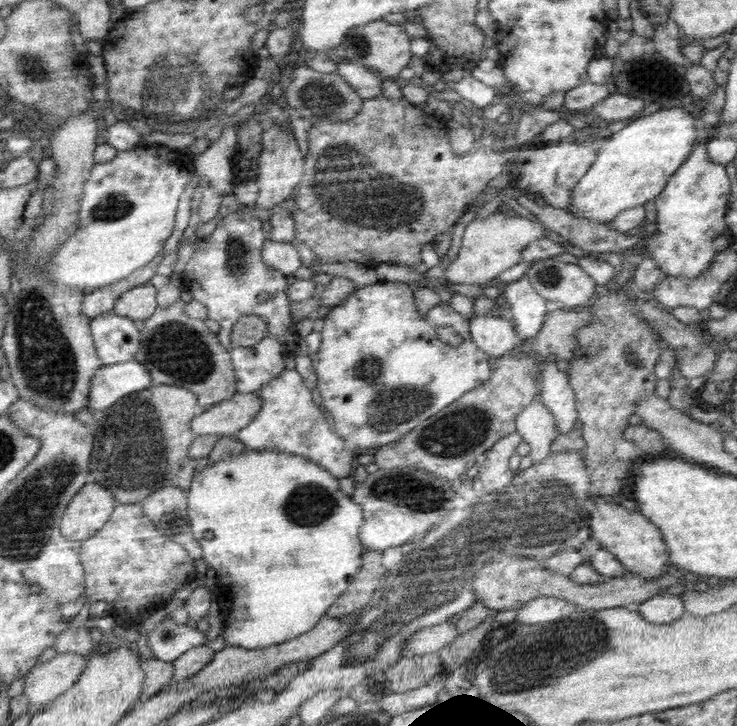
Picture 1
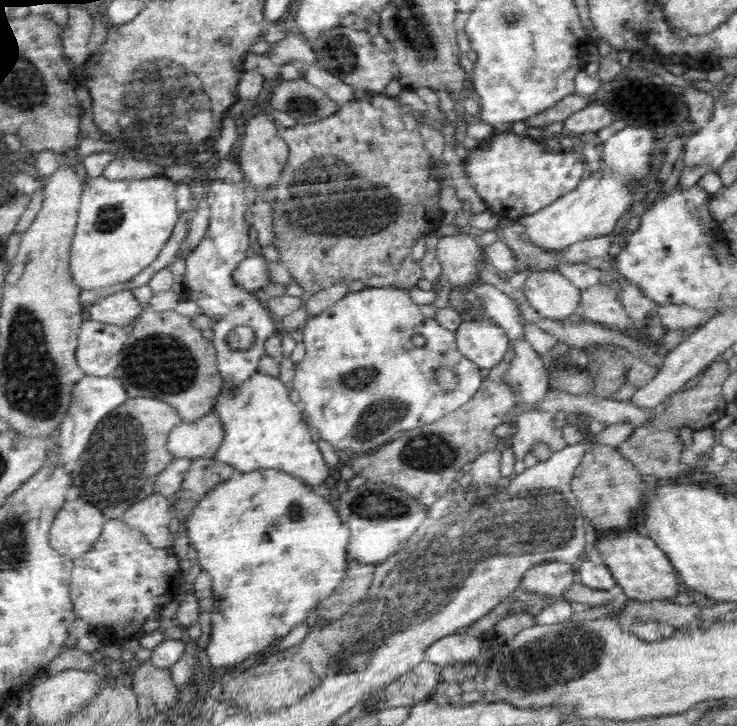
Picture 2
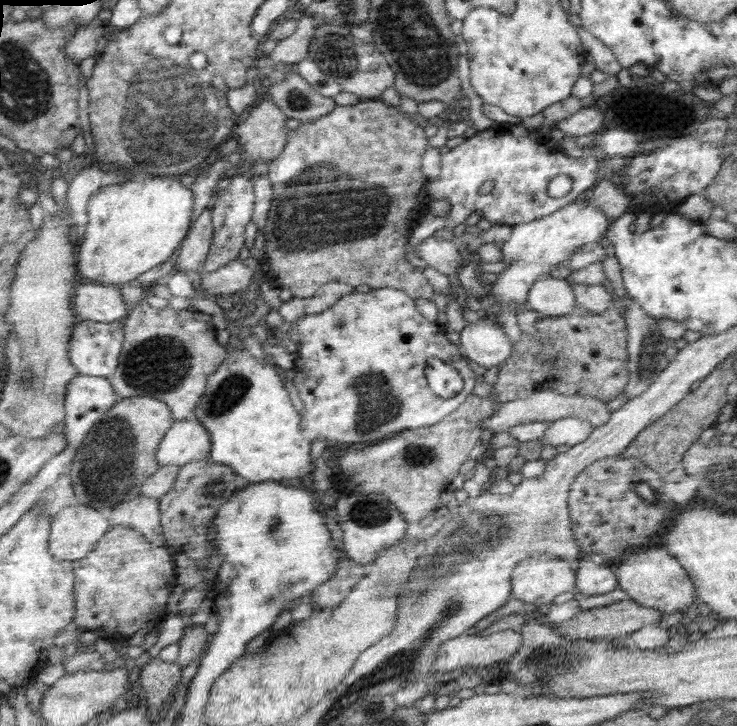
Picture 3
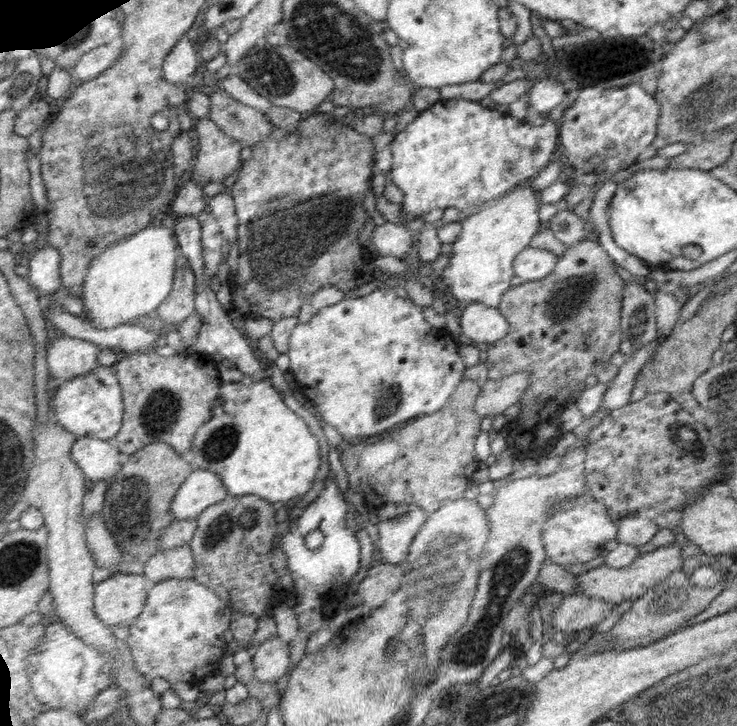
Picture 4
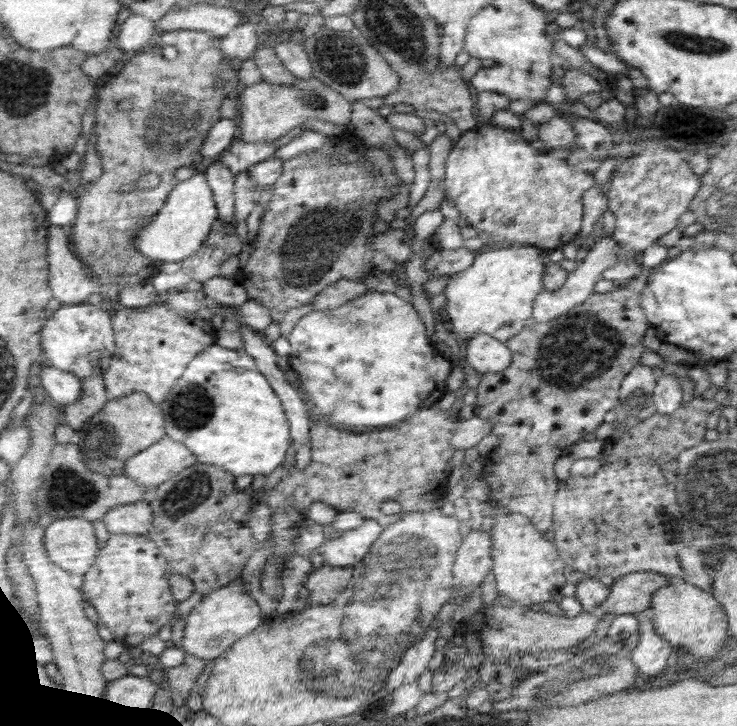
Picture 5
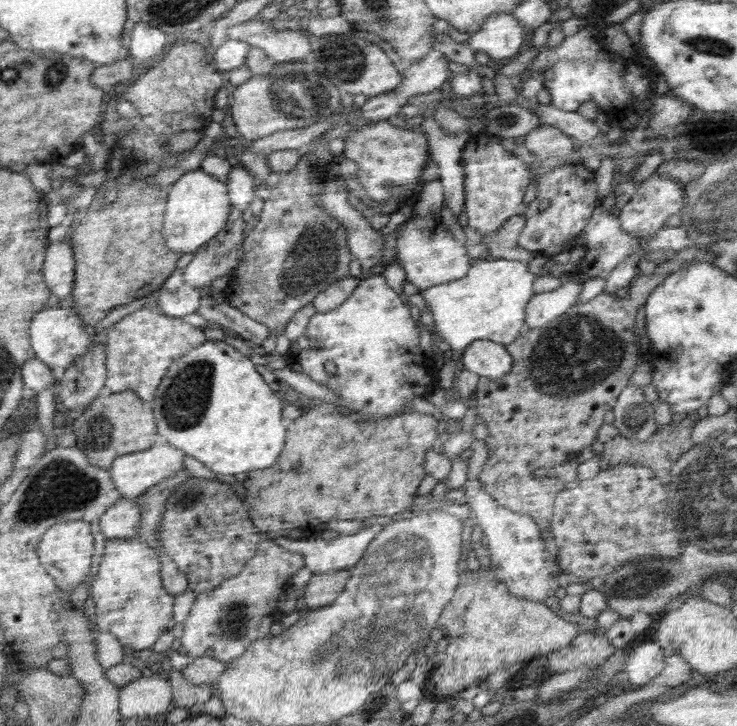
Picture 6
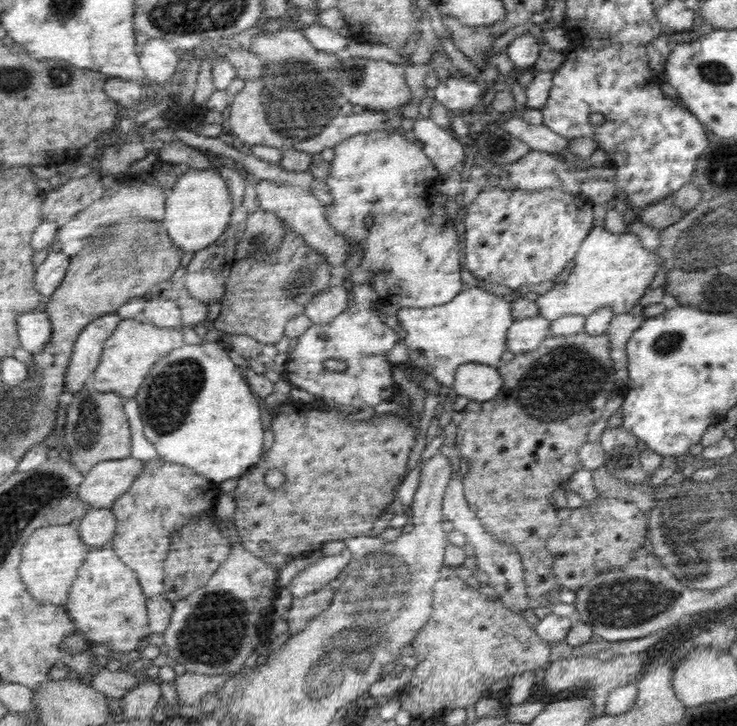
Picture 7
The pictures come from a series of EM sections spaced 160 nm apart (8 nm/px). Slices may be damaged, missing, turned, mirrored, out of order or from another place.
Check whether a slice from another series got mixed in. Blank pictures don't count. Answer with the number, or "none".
none

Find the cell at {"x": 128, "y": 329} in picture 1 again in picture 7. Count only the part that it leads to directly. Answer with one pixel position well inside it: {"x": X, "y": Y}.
{"x": 35, "y": 328}

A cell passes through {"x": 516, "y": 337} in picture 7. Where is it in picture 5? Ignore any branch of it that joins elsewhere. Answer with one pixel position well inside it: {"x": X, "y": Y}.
{"x": 578, "y": 288}

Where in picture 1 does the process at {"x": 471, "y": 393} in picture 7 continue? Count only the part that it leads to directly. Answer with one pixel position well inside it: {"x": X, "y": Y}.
{"x": 492, "y": 334}

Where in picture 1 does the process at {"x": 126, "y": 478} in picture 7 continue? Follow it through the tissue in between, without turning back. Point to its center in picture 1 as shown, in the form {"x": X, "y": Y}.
{"x": 227, "y": 418}

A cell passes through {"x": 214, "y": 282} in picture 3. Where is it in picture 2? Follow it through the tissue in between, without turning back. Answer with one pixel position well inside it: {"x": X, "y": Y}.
{"x": 252, "y": 274}

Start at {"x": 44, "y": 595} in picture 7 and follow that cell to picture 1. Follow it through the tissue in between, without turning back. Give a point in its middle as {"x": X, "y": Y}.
{"x": 89, "y": 513}

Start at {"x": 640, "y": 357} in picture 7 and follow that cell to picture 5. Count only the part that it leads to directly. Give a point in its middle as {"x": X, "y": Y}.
{"x": 704, "y": 301}

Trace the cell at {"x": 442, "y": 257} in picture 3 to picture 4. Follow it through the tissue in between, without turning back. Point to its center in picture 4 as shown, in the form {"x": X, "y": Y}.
{"x": 393, "y": 239}

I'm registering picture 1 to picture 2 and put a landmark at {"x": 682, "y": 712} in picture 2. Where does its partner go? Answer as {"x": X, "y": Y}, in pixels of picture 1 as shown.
{"x": 690, "y": 705}

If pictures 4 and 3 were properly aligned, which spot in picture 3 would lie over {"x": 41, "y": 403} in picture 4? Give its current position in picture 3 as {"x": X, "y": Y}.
{"x": 40, "y": 329}

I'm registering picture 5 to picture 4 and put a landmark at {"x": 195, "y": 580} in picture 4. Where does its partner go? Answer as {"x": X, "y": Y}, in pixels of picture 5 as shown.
{"x": 151, "y": 536}

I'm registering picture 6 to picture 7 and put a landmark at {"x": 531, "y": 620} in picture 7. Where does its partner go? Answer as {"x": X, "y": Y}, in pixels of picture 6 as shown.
{"x": 549, "y": 600}

